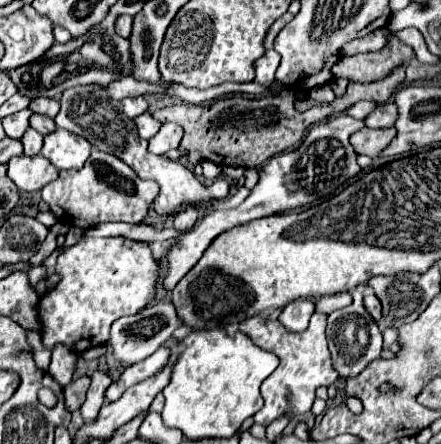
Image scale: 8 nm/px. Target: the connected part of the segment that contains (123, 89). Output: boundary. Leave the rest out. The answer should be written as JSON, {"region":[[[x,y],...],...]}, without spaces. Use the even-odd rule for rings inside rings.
{"region":[[[120,77],[104,85],[104,89],[116,101],[122,101],[126,97],[138,97],[144,93],[160,93],[160,87],[150,87],[150,83],[138,83],[136,79],[130,79],[130,77]]]}

